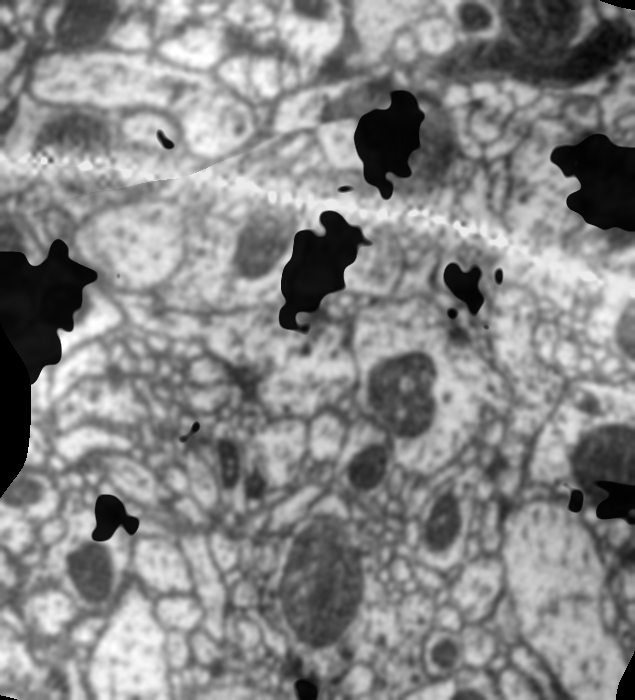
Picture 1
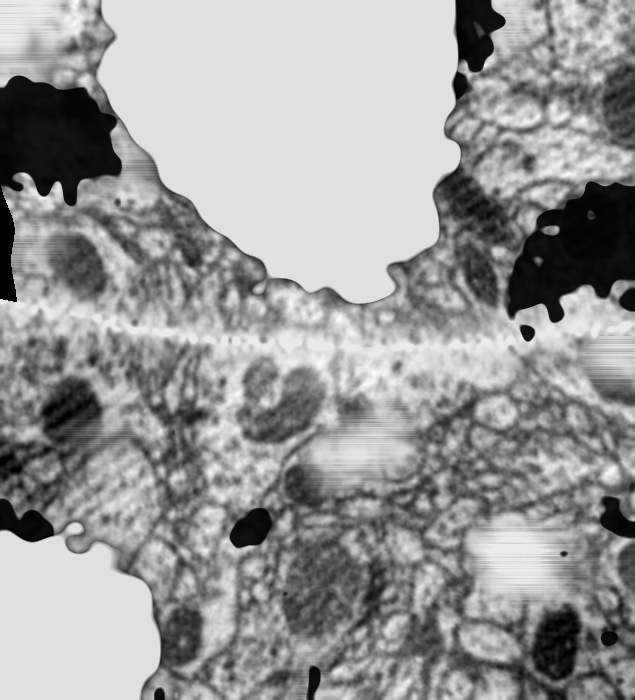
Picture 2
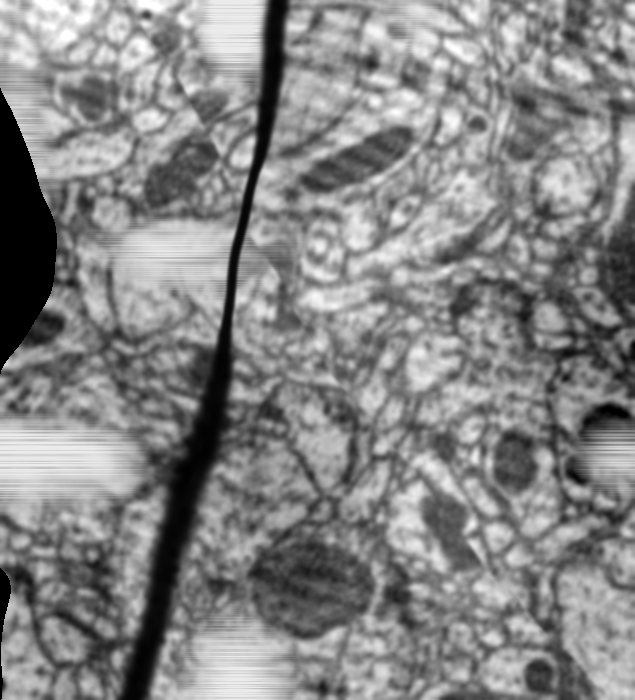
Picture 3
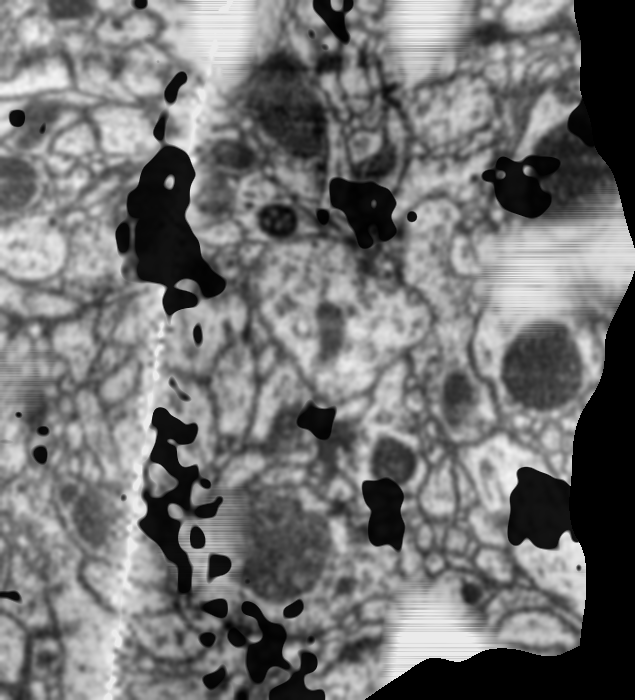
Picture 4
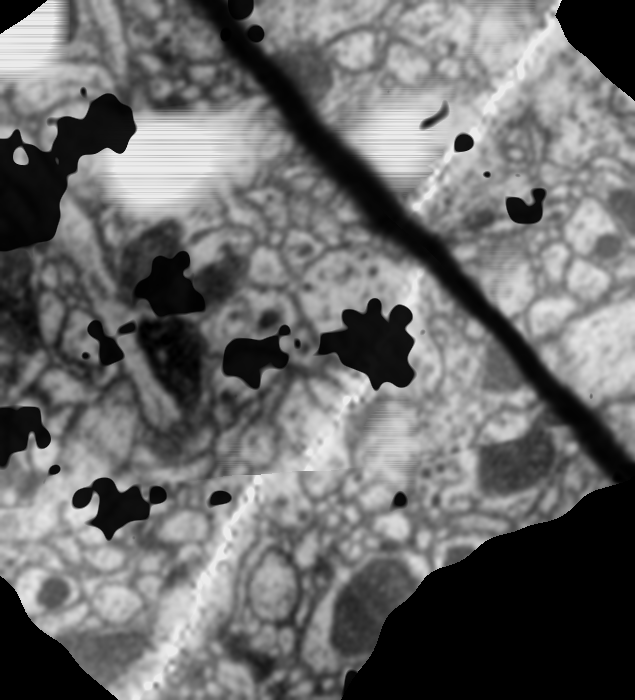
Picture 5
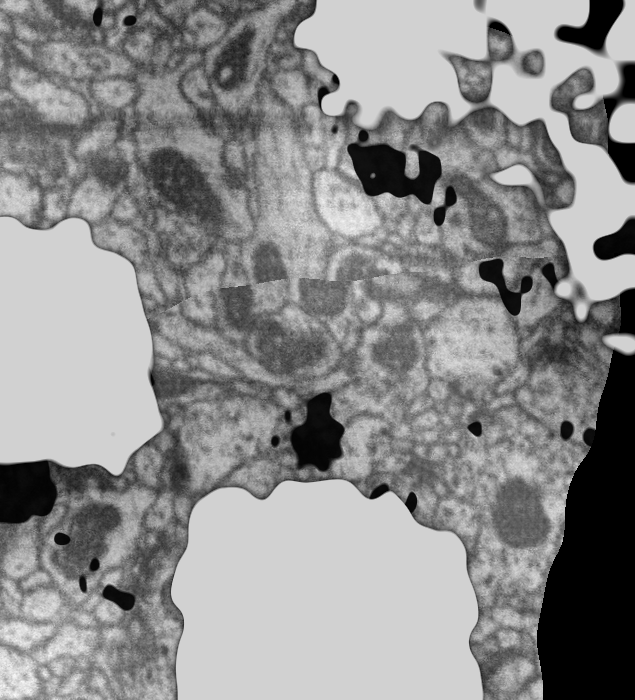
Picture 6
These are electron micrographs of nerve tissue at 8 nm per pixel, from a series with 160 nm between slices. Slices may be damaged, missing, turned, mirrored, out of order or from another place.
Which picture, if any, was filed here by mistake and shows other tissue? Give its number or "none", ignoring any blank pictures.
none

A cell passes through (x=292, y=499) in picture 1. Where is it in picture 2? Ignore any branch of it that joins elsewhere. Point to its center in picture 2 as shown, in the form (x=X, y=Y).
(x=406, y=550)

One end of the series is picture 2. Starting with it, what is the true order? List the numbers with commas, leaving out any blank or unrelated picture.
2, 1, 4, 5, 3, 6

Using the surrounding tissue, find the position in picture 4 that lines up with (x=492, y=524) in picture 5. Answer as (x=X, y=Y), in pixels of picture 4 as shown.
(x=584, y=315)

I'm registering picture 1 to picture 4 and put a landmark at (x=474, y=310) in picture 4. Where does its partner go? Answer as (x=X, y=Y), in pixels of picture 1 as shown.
(x=557, y=402)

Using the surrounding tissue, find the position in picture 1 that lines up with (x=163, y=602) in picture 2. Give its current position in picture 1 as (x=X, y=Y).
(x=465, y=627)

